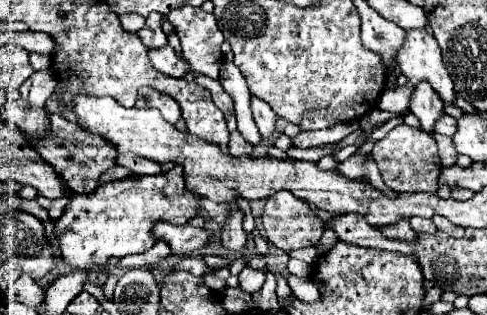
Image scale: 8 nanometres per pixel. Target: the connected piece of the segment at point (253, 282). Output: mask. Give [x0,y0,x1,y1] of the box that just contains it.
[238,265,266,293]

